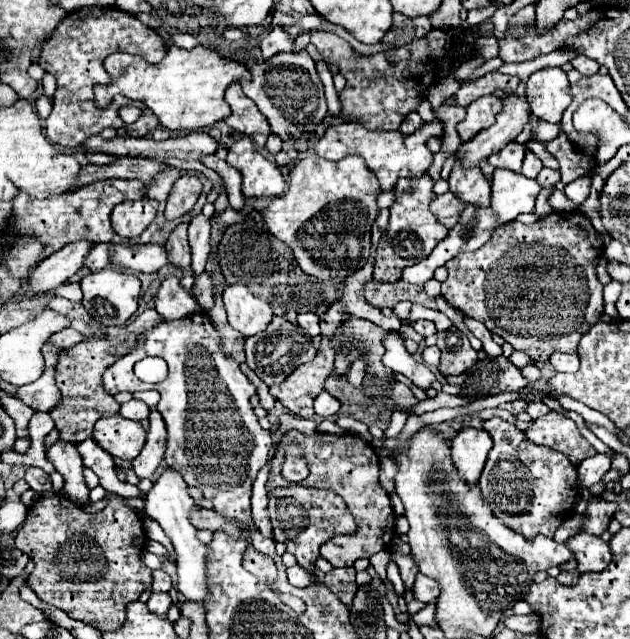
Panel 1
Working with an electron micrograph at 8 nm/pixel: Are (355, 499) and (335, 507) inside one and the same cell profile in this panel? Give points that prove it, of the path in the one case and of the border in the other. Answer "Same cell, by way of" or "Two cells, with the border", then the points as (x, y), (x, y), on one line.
Two cells, with the border (302, 485), (336, 492), (344, 499), (357, 523), (356, 534), (338, 535), (330, 539), (330, 541), (326, 541), (320, 547), (319, 556)

